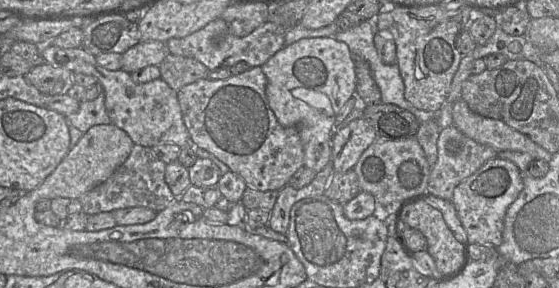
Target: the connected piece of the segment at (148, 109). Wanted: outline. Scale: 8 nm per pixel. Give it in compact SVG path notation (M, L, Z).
M36 44L36 46L45 59L45 63L95 77L103 88L105 107L112 124L125 131L134 144L153 147L157 144L171 143L183 147L193 142L184 123L177 91L163 79L135 83L130 73L122 69L111 71L100 66L96 61L96 56L82 47L60 48L53 44Z

